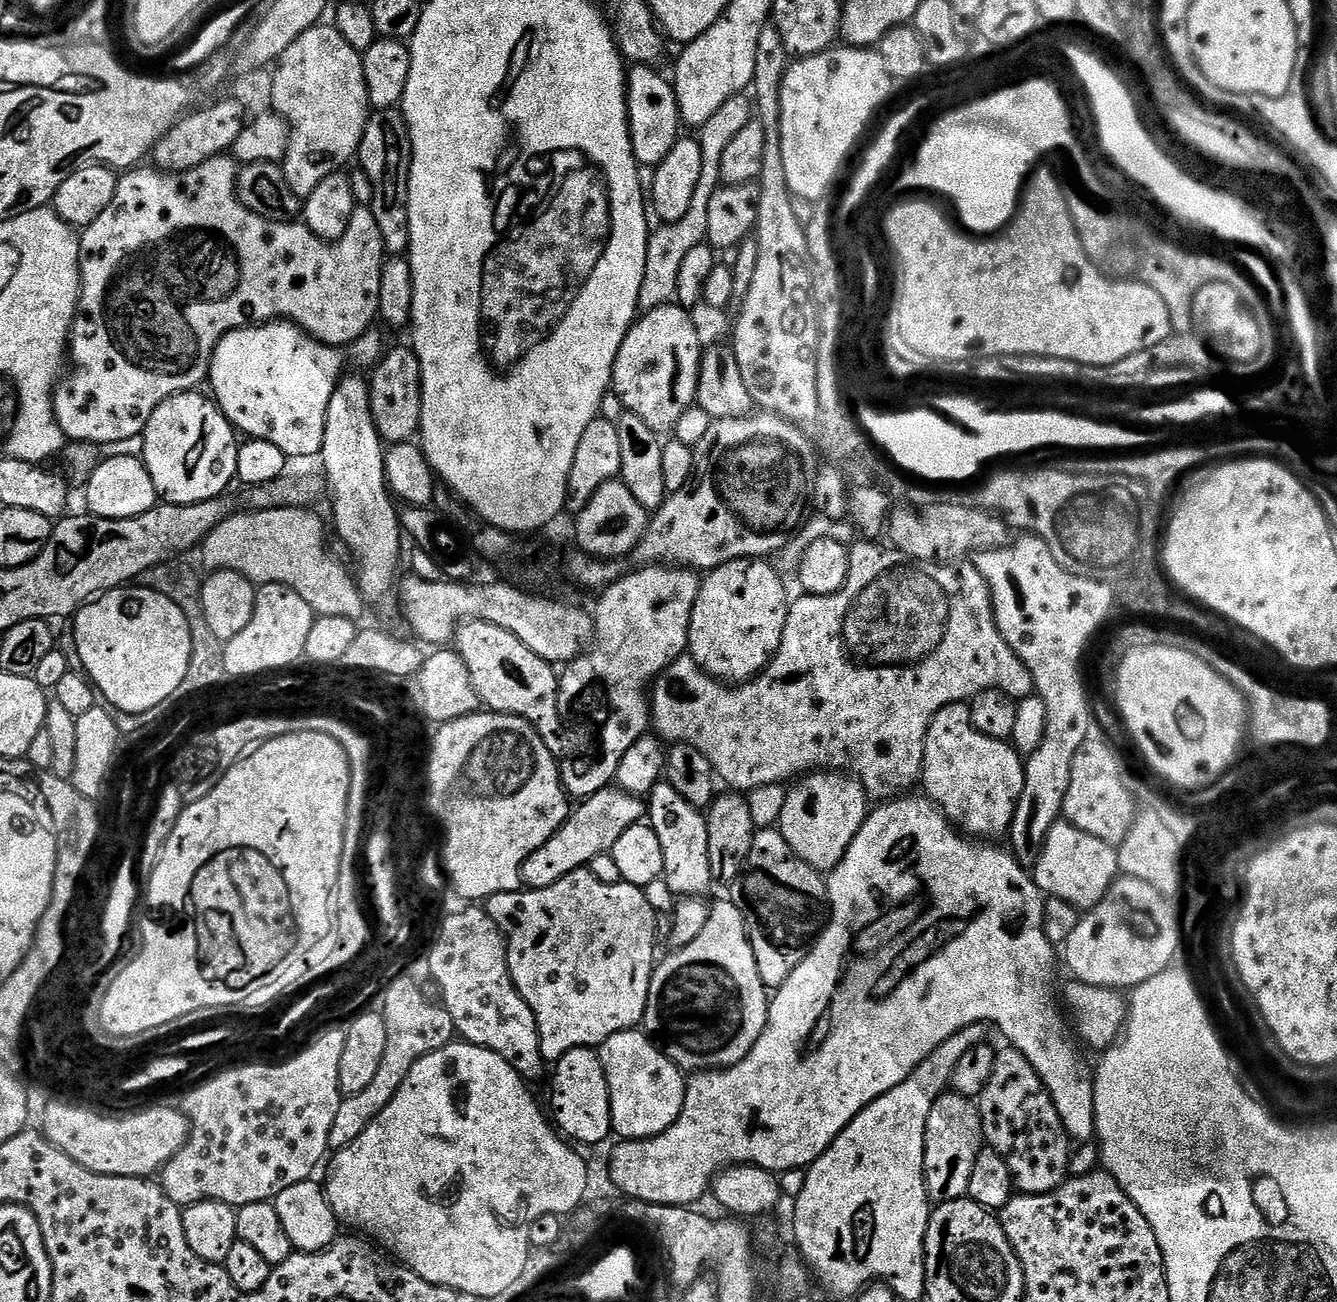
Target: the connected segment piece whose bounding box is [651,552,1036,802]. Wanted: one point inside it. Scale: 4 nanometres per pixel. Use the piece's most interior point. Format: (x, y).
(860, 675)

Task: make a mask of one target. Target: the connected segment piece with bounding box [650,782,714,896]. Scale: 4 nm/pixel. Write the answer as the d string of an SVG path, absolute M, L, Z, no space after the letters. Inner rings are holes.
M660 782L653 787L650 793L650 808L656 811L655 823L669 837L675 832L680 832L680 838L670 848L670 884L677 893L689 896L698 896L707 893L707 888L712 884L712 872L714 876L714 849L710 838L704 840L704 825L708 823L706 815L703 820L700 817L705 814L703 811L696 816L700 808L692 812L695 806L684 794L680 793L672 783ZM664 828L665 829L664 829ZM672 872L672 876L671 876Z

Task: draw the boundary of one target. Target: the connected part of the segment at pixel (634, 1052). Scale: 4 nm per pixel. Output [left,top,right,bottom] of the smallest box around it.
[606,1030,689,1140]

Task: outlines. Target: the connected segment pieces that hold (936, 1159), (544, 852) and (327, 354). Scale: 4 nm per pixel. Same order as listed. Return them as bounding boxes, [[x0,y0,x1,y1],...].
[[926,1090,985,1201],[522,790,646,889],[214,318,344,457]]

